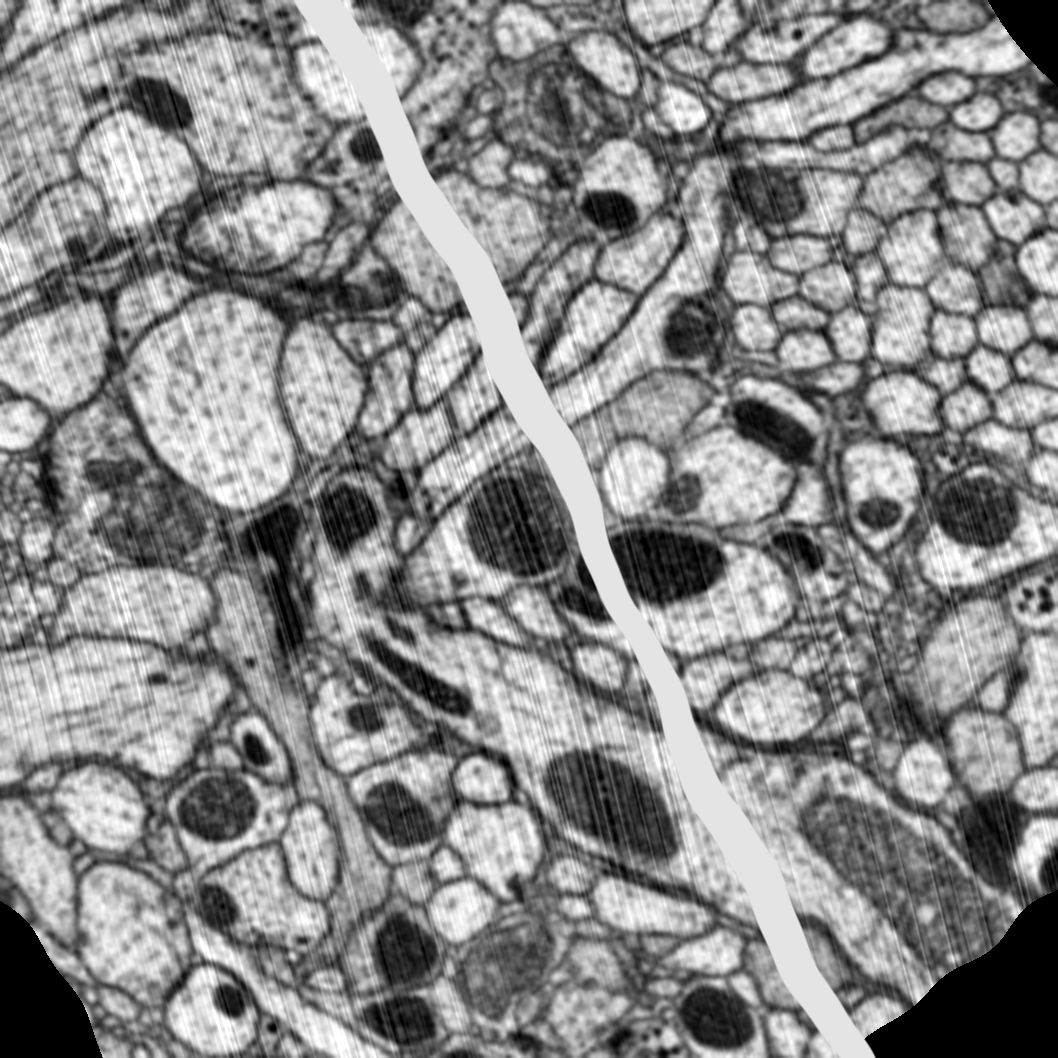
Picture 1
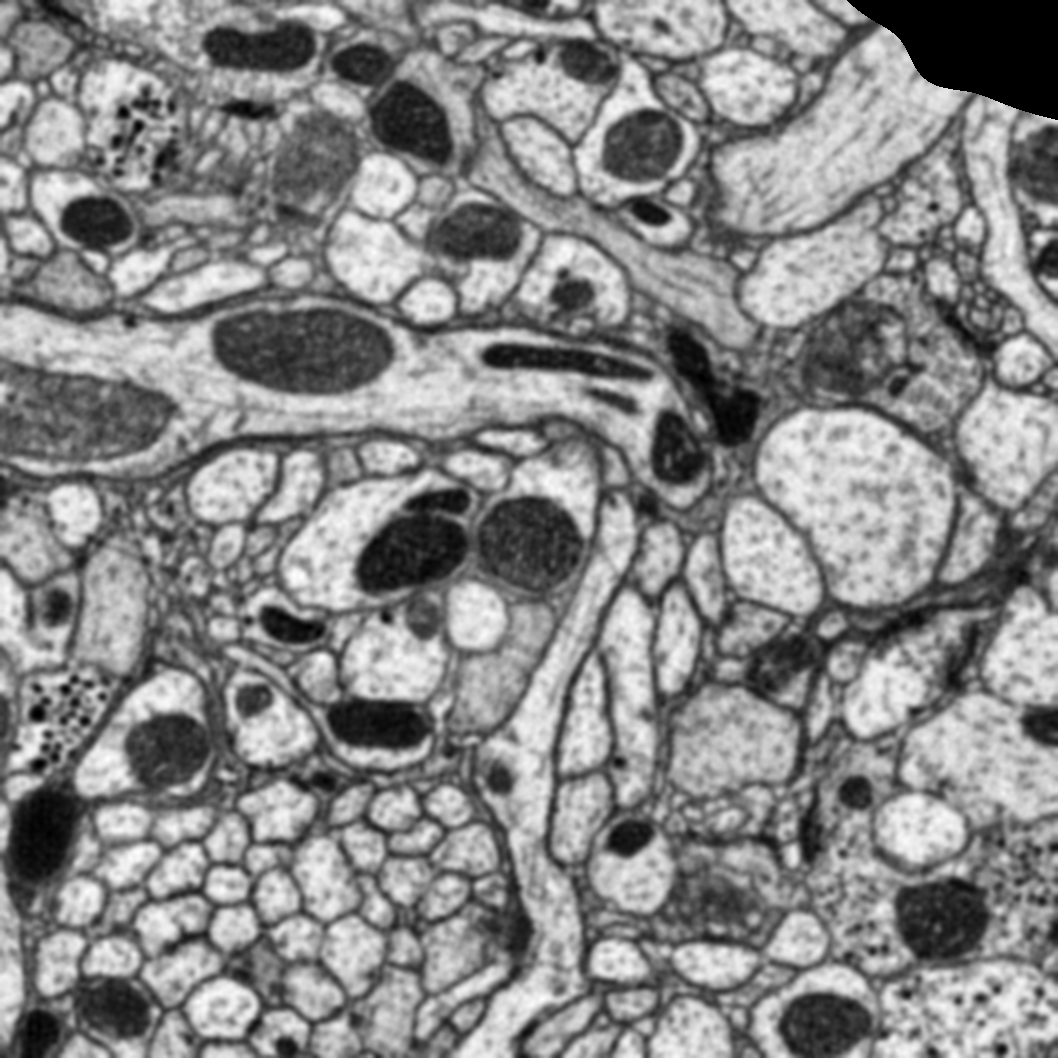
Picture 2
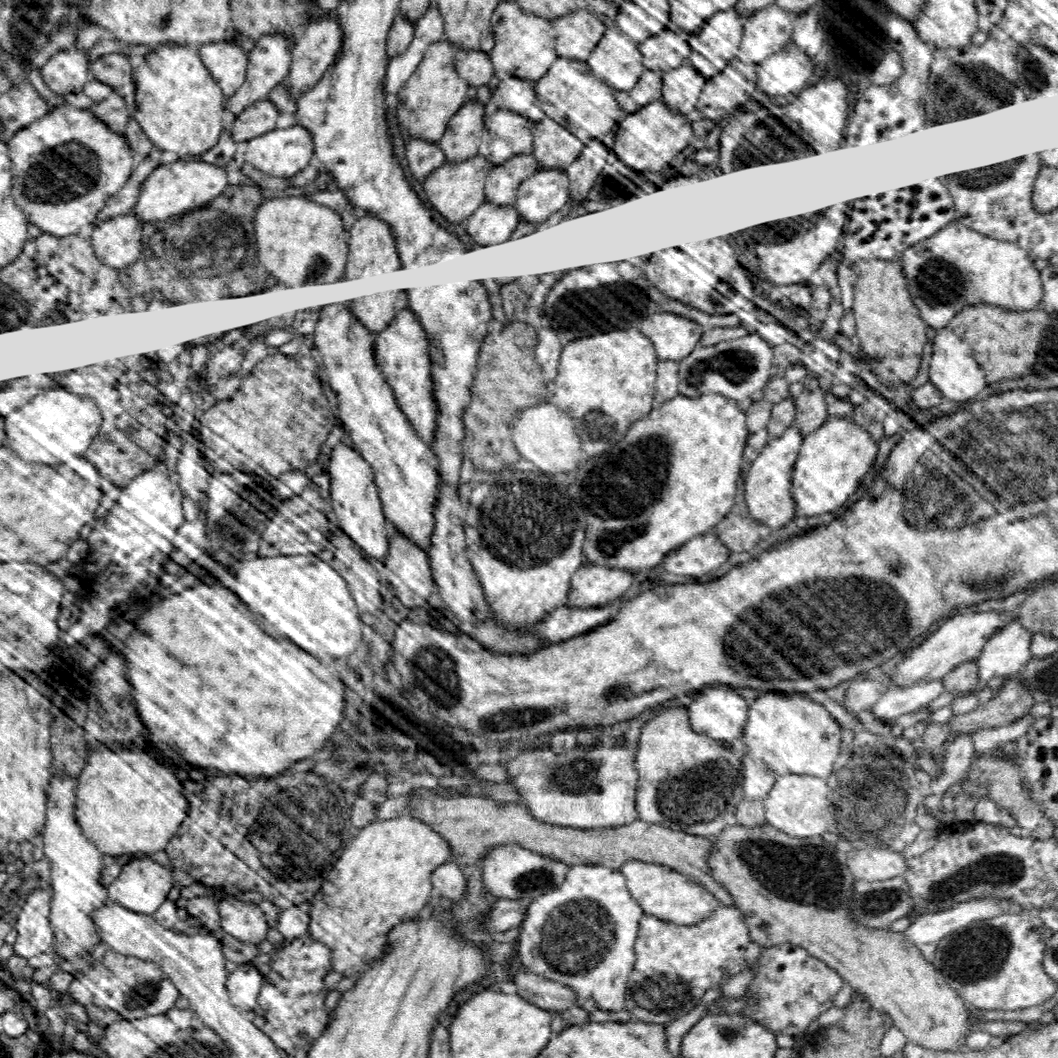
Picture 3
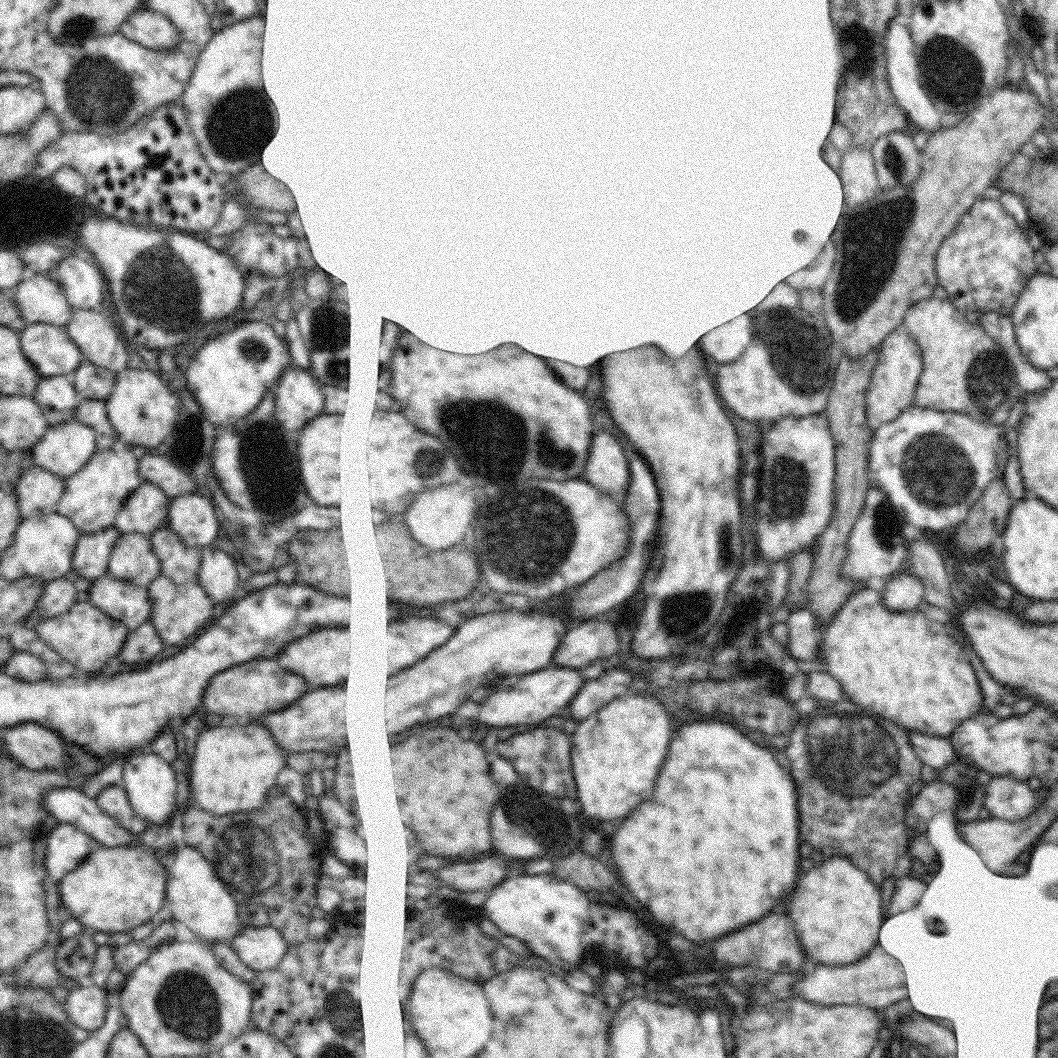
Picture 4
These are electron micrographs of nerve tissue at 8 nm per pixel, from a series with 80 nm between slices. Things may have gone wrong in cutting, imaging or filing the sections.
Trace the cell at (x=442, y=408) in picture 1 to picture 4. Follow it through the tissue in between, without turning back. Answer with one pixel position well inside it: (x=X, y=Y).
(x=585, y=641)

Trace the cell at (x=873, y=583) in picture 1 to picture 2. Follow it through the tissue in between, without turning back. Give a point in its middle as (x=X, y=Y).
(x=386, y=736)

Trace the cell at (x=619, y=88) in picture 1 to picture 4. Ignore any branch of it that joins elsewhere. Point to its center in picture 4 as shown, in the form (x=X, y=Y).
(x=197, y=897)

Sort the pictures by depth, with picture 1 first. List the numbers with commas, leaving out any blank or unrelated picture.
1, 2, 3, 4

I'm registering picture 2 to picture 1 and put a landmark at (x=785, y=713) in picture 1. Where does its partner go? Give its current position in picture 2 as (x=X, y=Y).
(x=225, y=487)

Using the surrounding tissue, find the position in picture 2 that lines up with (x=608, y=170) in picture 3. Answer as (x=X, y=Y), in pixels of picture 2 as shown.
(x=322, y=804)

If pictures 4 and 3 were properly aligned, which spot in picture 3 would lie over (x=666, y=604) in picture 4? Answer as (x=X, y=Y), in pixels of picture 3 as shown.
(x=453, y=661)

